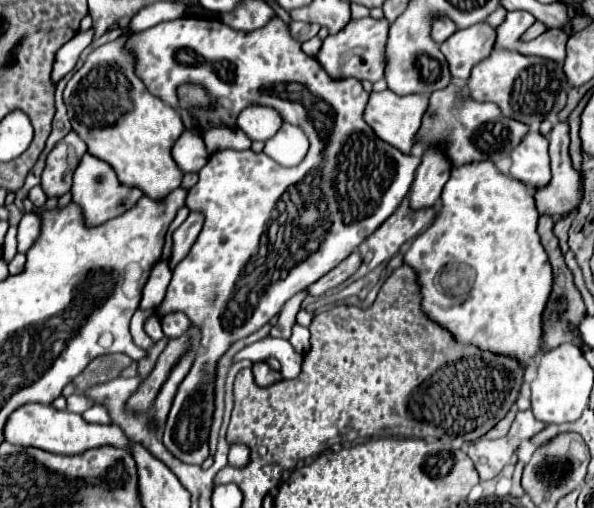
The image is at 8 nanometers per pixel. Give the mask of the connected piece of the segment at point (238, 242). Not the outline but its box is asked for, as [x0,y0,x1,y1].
[128,16,420,464]

